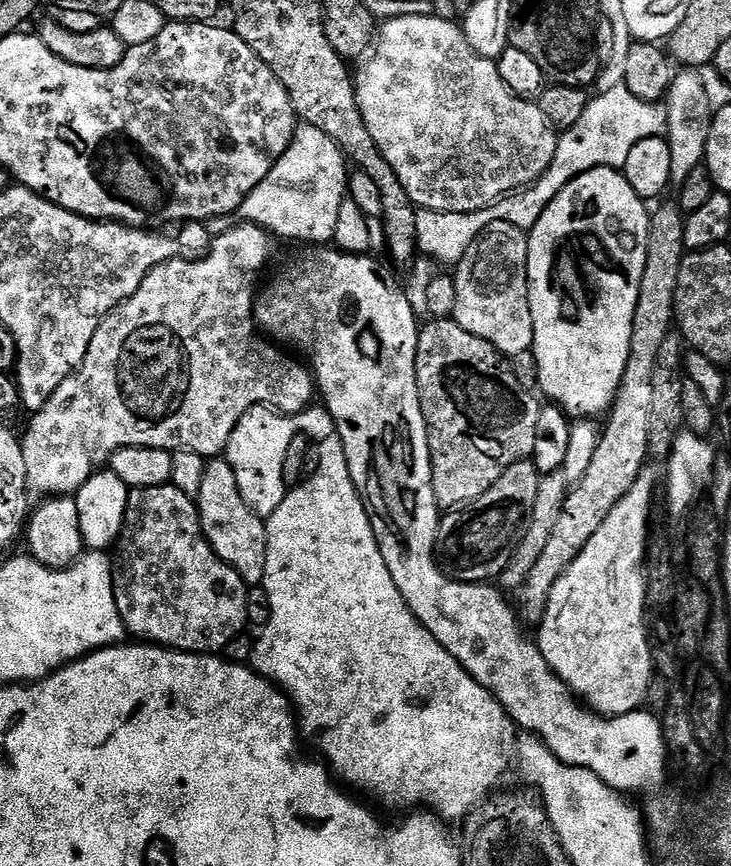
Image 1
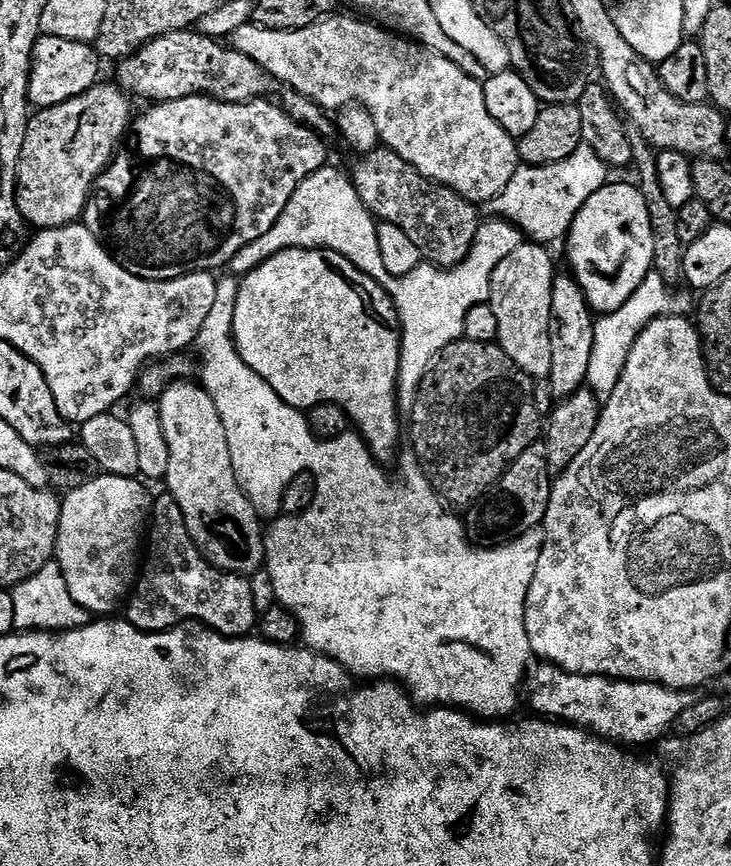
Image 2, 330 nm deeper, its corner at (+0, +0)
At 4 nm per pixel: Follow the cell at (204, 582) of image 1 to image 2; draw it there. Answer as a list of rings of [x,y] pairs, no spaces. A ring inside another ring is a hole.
[[[163,495],[155,497],[150,509],[150,523],[146,528],[146,555],[143,557],[138,579],[126,600],[128,623],[133,624],[140,632],[164,632],[181,622],[195,622],[205,624],[207,628],[229,638],[247,637],[251,633],[248,631],[251,628],[253,631],[258,624],[258,613],[254,610],[254,597],[248,577],[238,576],[235,572],[223,572],[204,559],[186,526],[182,506],[178,506],[172,495]]]

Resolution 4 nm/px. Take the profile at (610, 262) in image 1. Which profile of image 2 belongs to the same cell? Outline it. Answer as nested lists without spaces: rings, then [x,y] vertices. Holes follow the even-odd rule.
[[[605,184],[598,194],[594,194],[582,206],[574,218],[572,229],[566,237],[568,244],[568,264],[593,313],[603,314],[618,310],[642,285],[648,272],[653,271],[654,234],[650,230],[650,210],[646,210],[646,198],[642,198],[639,187],[632,184]]]

